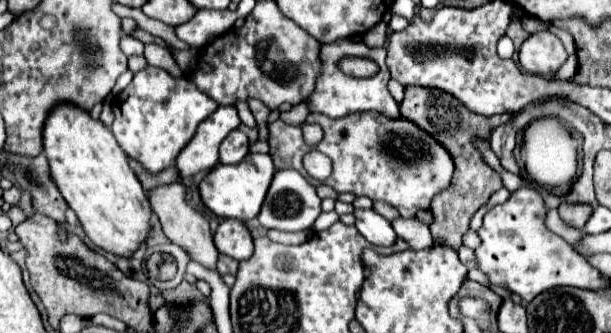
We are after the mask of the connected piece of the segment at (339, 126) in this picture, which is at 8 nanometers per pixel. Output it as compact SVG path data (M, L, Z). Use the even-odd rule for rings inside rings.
M356 112L338 120L322 114L308 114L306 122L316 122L324 130L324 138L316 150L334 162L334 172L324 180L324 184L332 186L336 192L358 192L356 196L368 196L372 202L382 200L398 208L402 218L412 218L418 212L428 210L434 196L446 190L452 182L452 154L420 126L418 138L414 138L416 124L406 118L394 118L392 126L388 126L384 114L380 112ZM386 130L400 130L402 134L394 134L390 140L390 136L384 136Z

